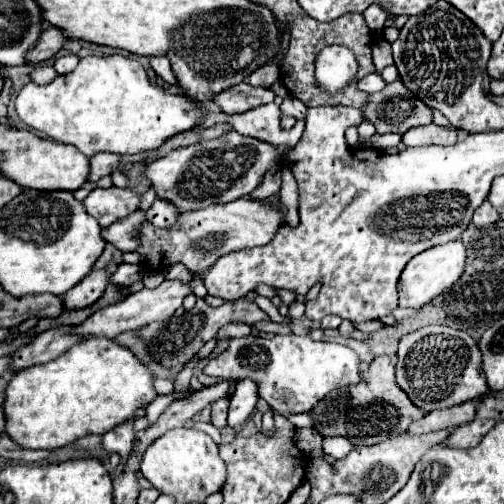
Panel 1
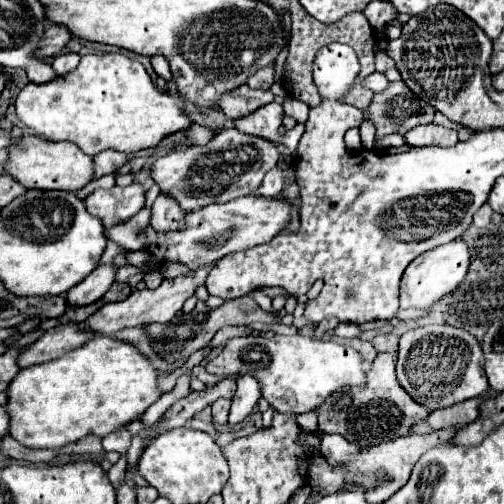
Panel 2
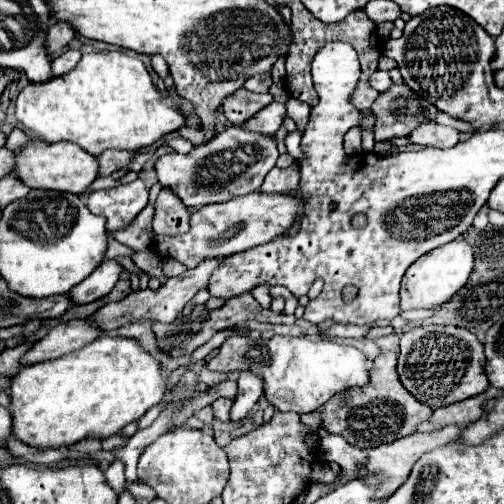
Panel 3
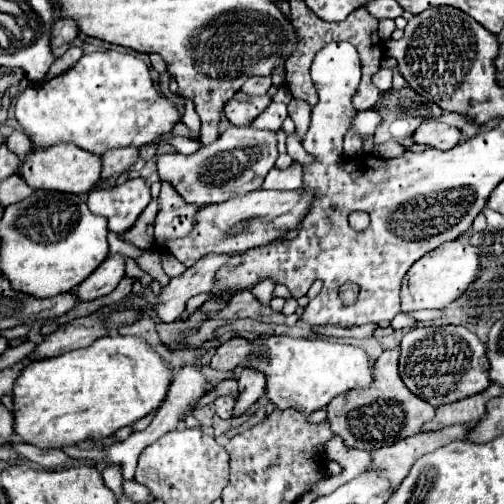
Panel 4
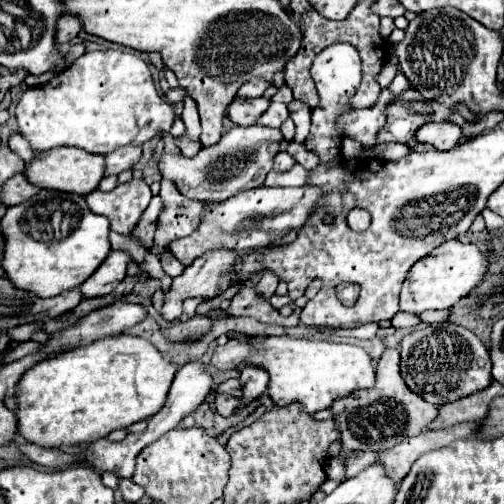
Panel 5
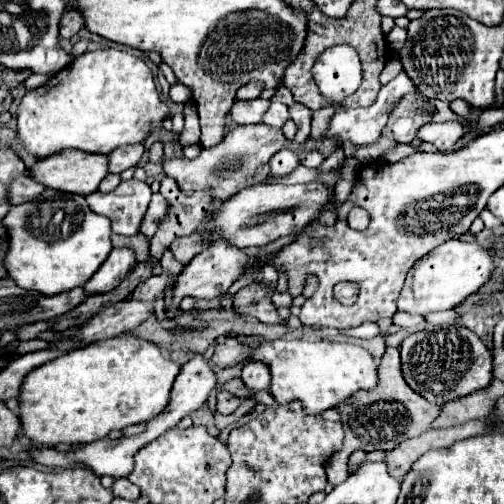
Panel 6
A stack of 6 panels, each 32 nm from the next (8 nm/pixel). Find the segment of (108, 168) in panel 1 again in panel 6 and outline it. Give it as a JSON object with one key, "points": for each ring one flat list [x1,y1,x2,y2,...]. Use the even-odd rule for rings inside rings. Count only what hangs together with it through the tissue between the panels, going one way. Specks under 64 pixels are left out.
{"points":[[128,144,128,146,120,146,114,152,108,154,110,160,110,172,114,174,122,174,124,170,136,166,140,162,144,154,144,144]]}

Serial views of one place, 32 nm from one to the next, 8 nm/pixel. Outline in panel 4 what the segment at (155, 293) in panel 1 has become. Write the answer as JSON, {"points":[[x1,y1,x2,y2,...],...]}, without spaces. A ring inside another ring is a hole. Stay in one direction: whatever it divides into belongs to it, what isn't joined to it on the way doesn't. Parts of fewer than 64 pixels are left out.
{"points":[[208,254,198,260,192,268,186,268,182,276,170,280,170,284,162,290,158,302,152,292,146,292,144,298,156,308,162,322,174,322,184,312,184,304,188,298,196,294,212,296,212,288,216,284,216,272,228,264,232,254]]}

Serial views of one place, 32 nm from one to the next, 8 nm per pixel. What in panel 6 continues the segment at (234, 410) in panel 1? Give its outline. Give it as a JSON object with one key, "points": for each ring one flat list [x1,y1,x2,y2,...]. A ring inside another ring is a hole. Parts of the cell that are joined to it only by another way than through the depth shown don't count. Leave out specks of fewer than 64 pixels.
{"points":[[250,360,250,362,244,364,244,370,242,370,240,378,244,380,248,390,252,390,252,392,264,390,264,388,270,386,270,368,264,362]]}

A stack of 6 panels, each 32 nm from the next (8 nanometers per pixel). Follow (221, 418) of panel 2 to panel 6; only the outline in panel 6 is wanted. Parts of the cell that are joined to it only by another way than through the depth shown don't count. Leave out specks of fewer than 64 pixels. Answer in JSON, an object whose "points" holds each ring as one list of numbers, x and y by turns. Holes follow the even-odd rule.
{"points":[[220,390,218,394,216,394,216,410,220,412,220,414,232,414,238,406,240,406,240,398,236,398,236,396,232,396,230,392,224,392,224,390]]}

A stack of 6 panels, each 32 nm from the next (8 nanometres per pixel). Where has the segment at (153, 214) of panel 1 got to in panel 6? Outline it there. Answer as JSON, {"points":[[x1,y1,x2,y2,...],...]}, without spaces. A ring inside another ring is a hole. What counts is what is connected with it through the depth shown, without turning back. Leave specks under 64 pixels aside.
{"points":[[164,178,160,182,160,194,168,200,170,210,158,232,152,236,150,254,154,258,160,258,174,238,192,234,212,202,212,198,204,192,198,192,196,196,184,196,172,178]]}

